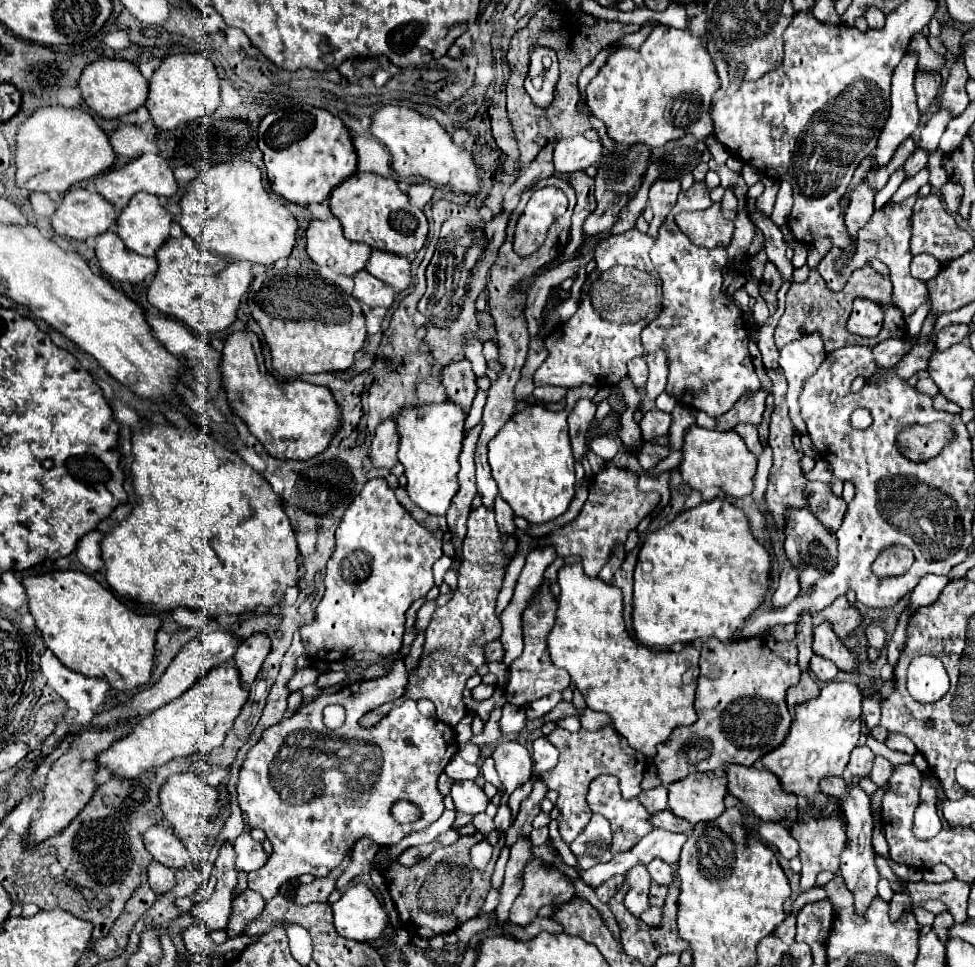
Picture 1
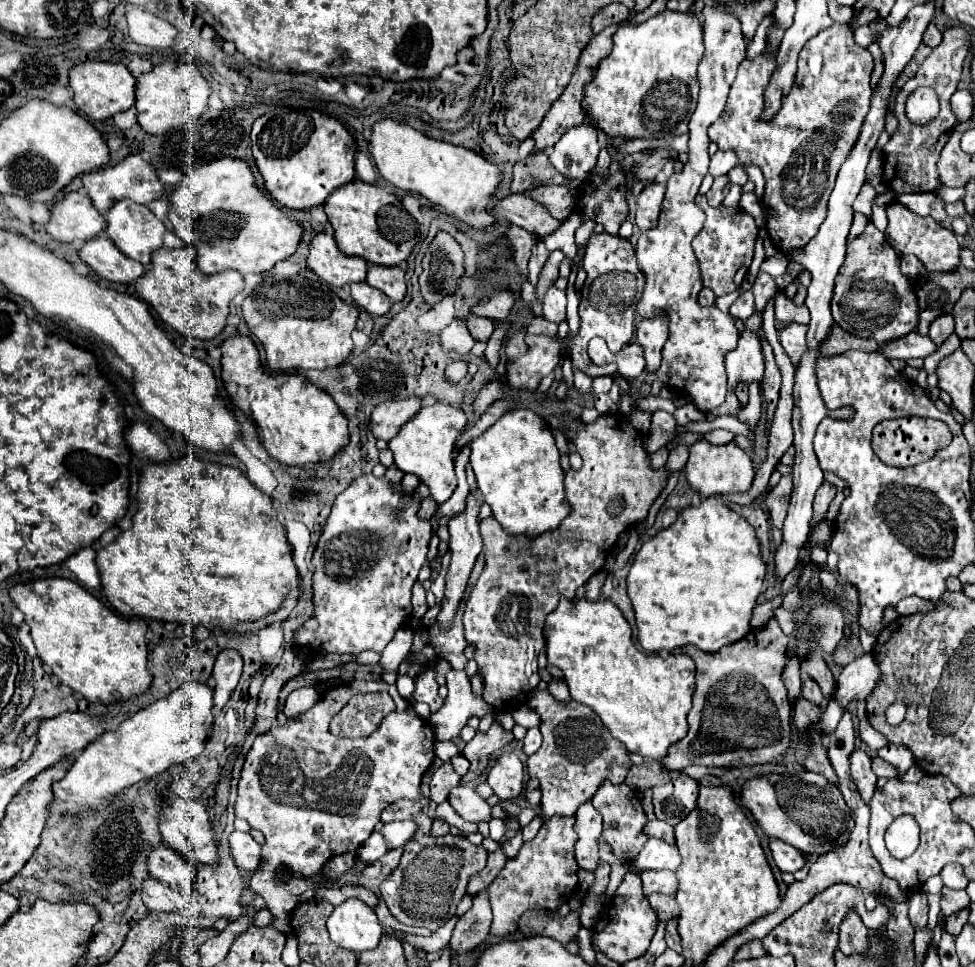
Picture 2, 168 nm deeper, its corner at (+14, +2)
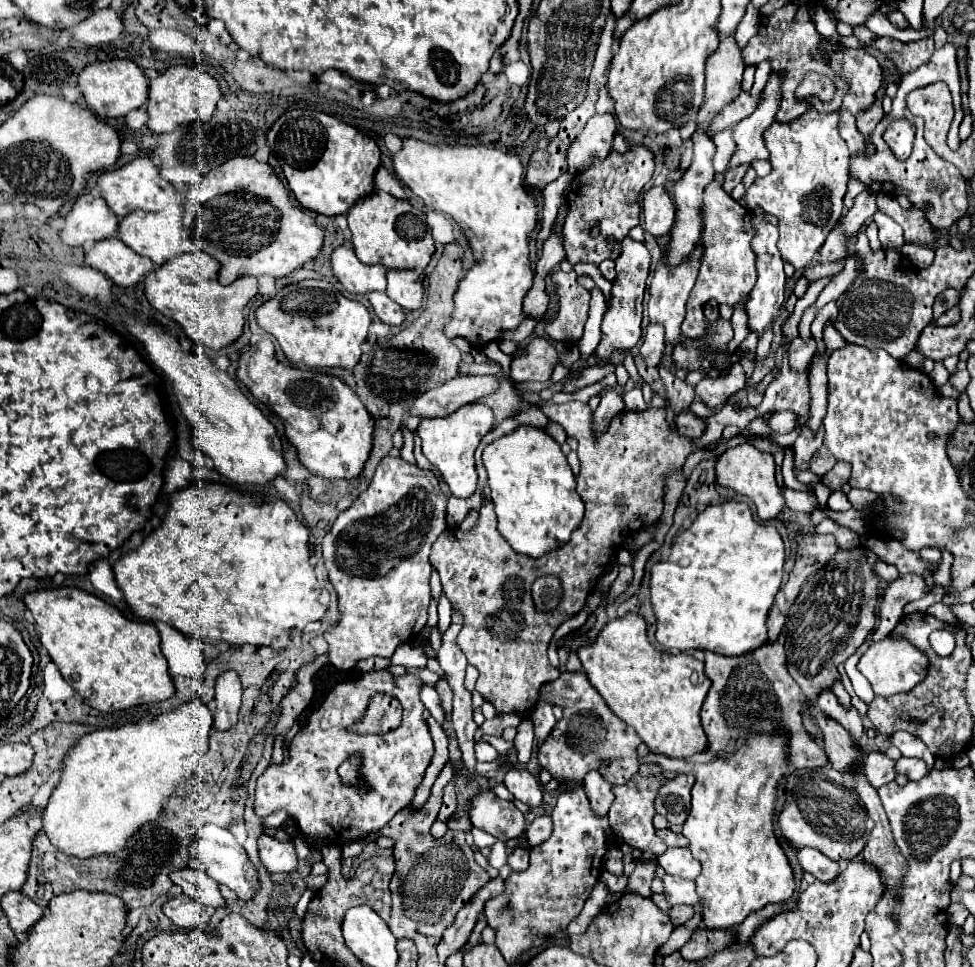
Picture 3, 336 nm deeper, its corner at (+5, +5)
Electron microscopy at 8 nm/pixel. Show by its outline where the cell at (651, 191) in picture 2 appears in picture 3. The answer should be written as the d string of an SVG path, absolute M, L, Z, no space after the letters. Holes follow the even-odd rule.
M654 185L644 193L642 199L644 207L644 227L654 237L668 235L672 223L674 223L674 203L664 185Z

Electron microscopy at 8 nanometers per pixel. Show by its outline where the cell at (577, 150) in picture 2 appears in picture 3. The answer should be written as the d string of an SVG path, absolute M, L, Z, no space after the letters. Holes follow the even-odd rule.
M612 113L594 115L586 123L582 133L568 147L566 161L570 175L576 177L584 169L588 169L596 159L606 159L616 131L618 131L618 123Z

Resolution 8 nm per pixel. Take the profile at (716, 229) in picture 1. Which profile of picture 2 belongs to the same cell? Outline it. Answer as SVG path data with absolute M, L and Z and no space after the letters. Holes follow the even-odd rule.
M697 198L697 206L707 214L705 226L699 236L693 240L693 252L697 256L701 268L703 286L713 290L715 296L725 296L735 292L747 276L747 270L753 260L755 240L759 236L759 228L755 226L753 216L743 212L741 208L727 208L727 206L709 206L705 198Z

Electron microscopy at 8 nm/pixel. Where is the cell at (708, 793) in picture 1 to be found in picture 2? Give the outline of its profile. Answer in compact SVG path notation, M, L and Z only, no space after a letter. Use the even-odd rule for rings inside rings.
M677 774L669 782L653 788L653 804L659 820L675 826L697 804L699 784L687 774Z

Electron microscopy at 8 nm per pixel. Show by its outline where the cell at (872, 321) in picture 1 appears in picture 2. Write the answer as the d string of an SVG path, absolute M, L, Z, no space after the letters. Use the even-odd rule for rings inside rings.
M867 224L865 232L855 238L847 248L847 258L837 274L831 312L835 324L845 332L859 338L873 338L879 346L885 346L885 334L899 334L899 302L917 312L917 296L911 292L913 286L899 270L899 256L873 224Z

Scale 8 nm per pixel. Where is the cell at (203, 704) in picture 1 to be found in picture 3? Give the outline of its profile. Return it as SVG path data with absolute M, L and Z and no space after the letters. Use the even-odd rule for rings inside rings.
M224 671L216 679L214 721L212 721L212 711L204 703L188 701L168 713L144 717L144 719L128 723L124 727L98 729L98 731L84 735L66 753L60 783L56 785L48 805L44 807L42 827L48 833L50 841L54 841L54 845L58 849L62 849L64 853L74 855L74 857L84 857L84 859L102 855L102 853L116 853L118 849L122 849L122 845L126 845L128 837L134 831L138 831L142 823L158 819L162 805L174 793L176 785L182 783L184 777L192 775L198 769L200 761L208 753L208 739L210 739L212 723L220 731L236 725L240 699L242 699L240 675L236 671Z

